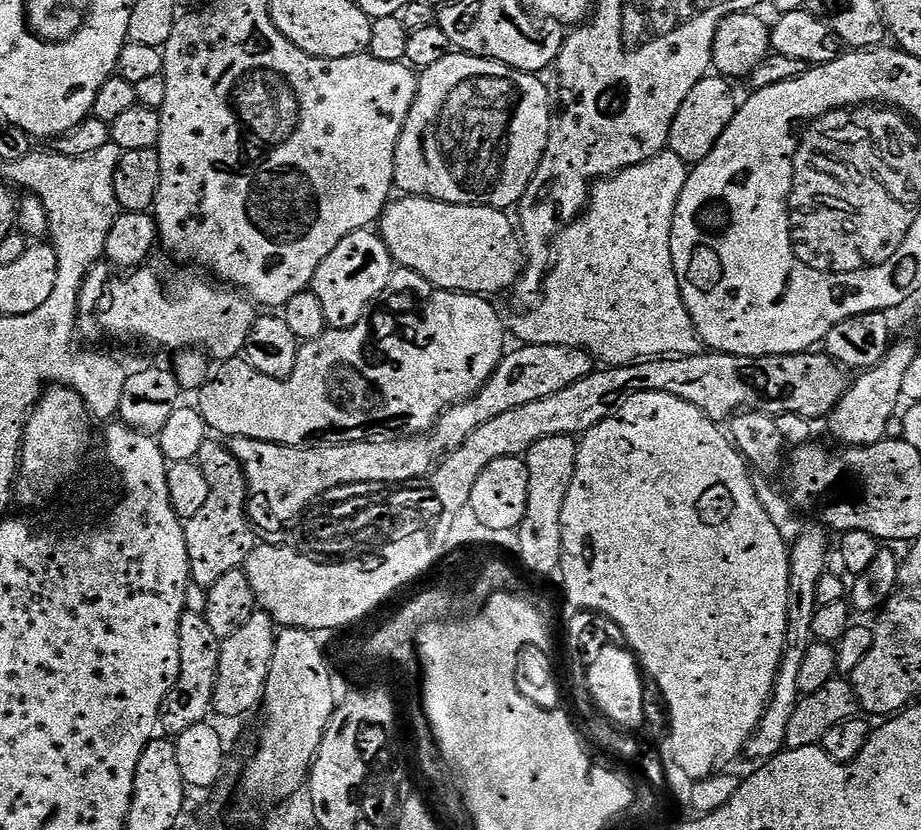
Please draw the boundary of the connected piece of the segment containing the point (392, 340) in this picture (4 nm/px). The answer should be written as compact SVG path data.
M397 267L392 273L386 290L380 295L378 303L369 311L365 320L358 322L358 326L347 328L346 330L329 328L327 332L323 332L318 338L305 340L301 343L298 362L285 380L270 378L266 374L254 370L254 366L250 366L247 359L244 358L233 358L223 361L217 367L220 369L217 372L215 369L214 375L209 379L208 383L199 389L198 396L200 396L200 401L198 401L198 407L200 413L204 416L205 422L208 423L209 429L213 433L221 432L221 434L216 433L221 437L245 436L255 440L265 440L275 444L291 444L293 446L304 446L309 442L345 444L346 442L365 439L369 434L383 433L380 432L383 428L388 431L385 432L388 434L407 434L409 436L419 436L430 432L438 417L443 414L444 409L450 408L453 404L458 404L462 400L470 399L495 374L496 367L500 365L500 361L506 355L506 347L504 348L506 324L502 316L500 320L500 316L496 313L496 308L492 303L491 299L485 298L480 294L451 292L445 288L436 288L426 278L418 275L417 272L412 272L409 268Z

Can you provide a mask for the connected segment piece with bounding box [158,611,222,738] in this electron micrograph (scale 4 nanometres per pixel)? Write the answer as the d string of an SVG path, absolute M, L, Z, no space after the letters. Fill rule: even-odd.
M185 612L178 622L178 646L180 647L180 673L176 685L166 694L160 707L159 731L165 737L181 736L190 726L205 723L212 712L212 694L218 670L221 641L210 630L210 622L204 616Z

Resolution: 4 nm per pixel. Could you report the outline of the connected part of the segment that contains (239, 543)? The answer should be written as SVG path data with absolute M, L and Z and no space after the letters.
M216 438L208 439L202 450L198 450L195 462L206 476L210 494L202 505L202 511L184 524L184 537L191 583L208 589L222 578L222 574L230 574L230 570L235 568L243 569L258 540L252 537L254 528L248 518L248 480L227 443Z

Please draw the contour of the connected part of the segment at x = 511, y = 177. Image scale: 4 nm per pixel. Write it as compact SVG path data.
M449 54L446 58L442 58L442 62L434 62L434 66L423 69L419 73L416 85L416 101L414 106L410 106L410 114L406 118L394 154L395 187L401 193L409 196L425 196L431 200L441 200L447 204L484 204L487 208L501 210L511 209L511 204L512 207L519 205L546 154L546 146L554 123L554 104L550 99L550 88L548 92L547 86L540 79L539 75L514 70L510 66L499 64L497 60L487 60L481 56L469 56L467 54Z

